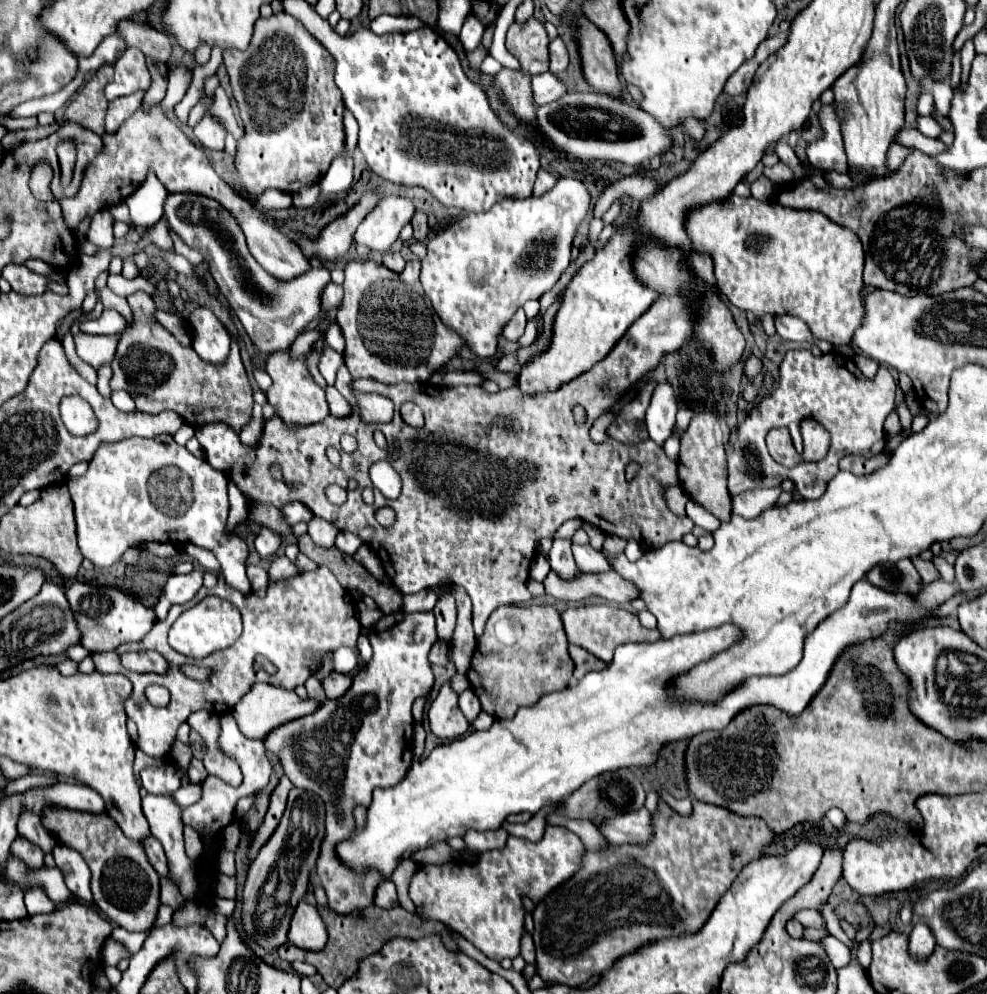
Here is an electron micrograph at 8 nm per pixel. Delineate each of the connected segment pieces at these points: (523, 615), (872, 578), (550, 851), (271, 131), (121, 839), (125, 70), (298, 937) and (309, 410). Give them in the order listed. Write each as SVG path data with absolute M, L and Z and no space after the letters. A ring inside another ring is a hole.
M498 606L488 618L482 638L476 638L466 678L480 694L484 712L494 718L512 718L520 706L530 706L544 694L566 688L572 670L566 632L554 606Z
M900 560L896 564L880 564L868 572L868 582L896 594L918 594L924 586L912 560Z
M546 826L544 838L540 842L534 844L534 842L510 836L508 844L502 850L484 852L474 864L466 862L462 866L454 866L454 862L448 862L442 866L430 866L430 864L420 866L410 880L408 892L424 918L440 920L452 926L466 940L474 942L474 946L482 950L488 958L494 958L500 962L504 958L514 958L520 952L520 936L524 926L524 910L522 910L520 896L526 894L530 900L542 900L550 890L554 890L554 886L560 886L580 868L582 852L584 852L584 846L574 832L570 832L564 826Z
M278 12L270 18L258 18L252 42L246 50L224 50L224 66L246 128L234 160L240 176L240 184L234 192L250 200L268 188L294 194L308 184L320 182L328 172L332 158L344 150L344 102L338 86L334 84L336 62L332 54L302 26L302 22L286 12Z
M50 808L42 816L42 824L58 842L76 848L84 856L92 872L90 886L94 904L108 916L108 920L132 932L148 930L152 926L160 906L160 876L150 866L142 846L126 838L108 814L82 814L78 810Z
M128 48L114 64L114 80L104 88L106 98L114 100L134 92L146 92L152 84L152 76L146 66L146 56L138 48Z
M304 900L296 906L296 912L290 922L288 940L302 948L302 950L322 950L326 944L326 924L322 922L322 916L316 906L306 904Z
M286 348L286 350L276 350L274 354L270 354L270 358L266 362L266 372L274 380L274 384L268 390L268 402L278 410L282 420L288 422L288 424L308 426L308 424L316 424L316 422L324 420L330 414L328 402L326 402L326 394L314 382L312 374L310 374L310 370L306 366L308 354L310 352L302 354L300 358L292 358L290 348Z

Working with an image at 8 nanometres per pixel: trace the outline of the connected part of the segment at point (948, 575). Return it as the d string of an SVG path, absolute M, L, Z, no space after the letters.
M936 556L934 558L934 564L936 564L936 568L940 570L940 574L942 574L942 580L946 580L946 582L954 582L954 578L956 578L956 572L954 572L954 566L952 564L948 564L944 558L940 558L940 556Z

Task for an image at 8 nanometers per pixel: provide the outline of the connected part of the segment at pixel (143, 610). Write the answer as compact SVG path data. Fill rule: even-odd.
M74 582L66 590L66 598L70 602L70 610L74 610L74 618L78 622L78 630L82 632L82 646L88 652L106 652L114 650L124 642L136 642L142 640L154 620L152 610L136 602L132 596L116 590L116 588L104 588L104 586L90 586L82 582Z

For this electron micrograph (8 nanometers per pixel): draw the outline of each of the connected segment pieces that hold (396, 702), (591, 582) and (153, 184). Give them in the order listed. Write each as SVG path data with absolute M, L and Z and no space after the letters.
M392 612L384 614L374 626L366 628L370 644L374 648L374 656L368 662L368 668L362 674L354 674L350 690L336 698L336 700L326 700L314 714L296 718L292 722L282 724L274 732L268 734L264 740L264 746L270 752L276 752L286 776L290 782L298 788L304 790L314 790L326 804L326 836L322 842L320 858L316 864L316 874L326 890L328 896L328 906L336 914L350 914L354 910L366 908L374 904L374 894L382 878L378 872L366 872L366 874L354 874L348 866L338 862L334 844L350 838L354 830L354 816L352 808L356 804L368 806L372 800L372 790L376 786L388 788L394 786L402 780L406 770L412 764L414 752L412 752L412 704L420 694L428 694L434 684L434 670L428 660L432 644L438 640L436 634L436 618L434 612Z
M554 570L544 580L544 588L550 596L564 602L580 602L590 596L600 596L610 602L626 604L630 598L636 598L638 592L634 584L626 582L620 574L578 574L578 578L570 578L570 582L562 582Z
M148 170L146 182L142 182L142 186L138 186L138 190L126 198L134 224L152 228L164 216L163 204L167 195L168 190L162 186L162 182L158 182L154 170Z

